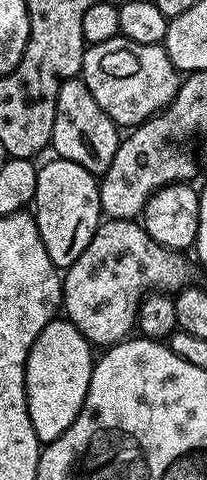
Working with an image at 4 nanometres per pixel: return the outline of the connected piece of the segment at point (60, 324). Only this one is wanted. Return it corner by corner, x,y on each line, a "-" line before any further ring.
54,317
43,333
35,337
25,362
25,396
31,425
42,445
63,437
63,433
71,429
71,421
79,417
79,409
83,409
91,385
94,362
94,348
68,318

